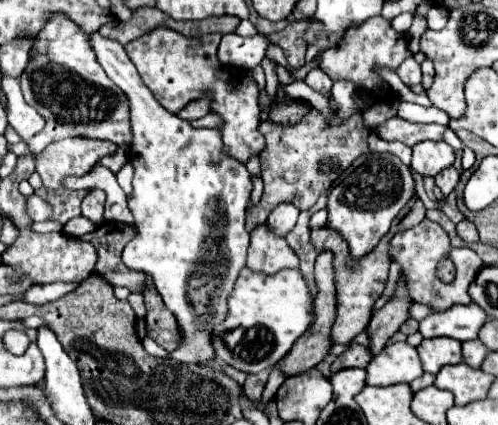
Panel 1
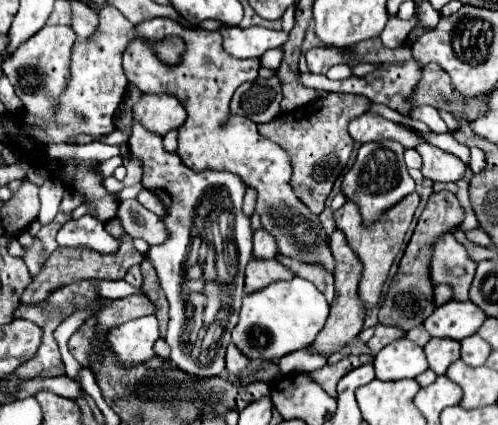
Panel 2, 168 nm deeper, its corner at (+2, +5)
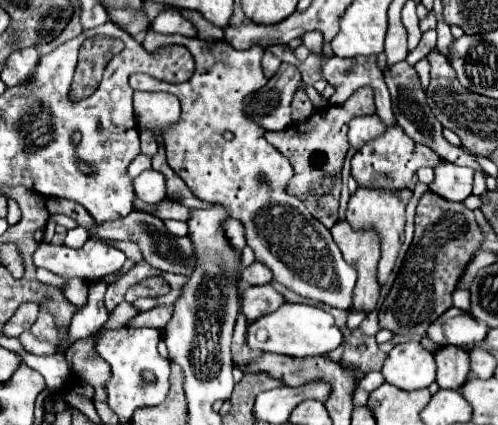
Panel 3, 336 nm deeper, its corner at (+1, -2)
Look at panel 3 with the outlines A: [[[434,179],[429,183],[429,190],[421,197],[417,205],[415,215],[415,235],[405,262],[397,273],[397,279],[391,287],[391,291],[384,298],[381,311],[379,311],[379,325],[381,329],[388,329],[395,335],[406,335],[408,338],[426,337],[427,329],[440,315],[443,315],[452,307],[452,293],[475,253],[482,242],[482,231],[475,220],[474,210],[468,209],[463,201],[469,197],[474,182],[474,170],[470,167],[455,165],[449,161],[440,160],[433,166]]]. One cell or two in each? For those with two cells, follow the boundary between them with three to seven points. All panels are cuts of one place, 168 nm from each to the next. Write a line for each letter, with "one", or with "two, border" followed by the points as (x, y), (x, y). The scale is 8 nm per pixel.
A: two, border (429, 190), (440, 194), (448, 200), (462, 202)

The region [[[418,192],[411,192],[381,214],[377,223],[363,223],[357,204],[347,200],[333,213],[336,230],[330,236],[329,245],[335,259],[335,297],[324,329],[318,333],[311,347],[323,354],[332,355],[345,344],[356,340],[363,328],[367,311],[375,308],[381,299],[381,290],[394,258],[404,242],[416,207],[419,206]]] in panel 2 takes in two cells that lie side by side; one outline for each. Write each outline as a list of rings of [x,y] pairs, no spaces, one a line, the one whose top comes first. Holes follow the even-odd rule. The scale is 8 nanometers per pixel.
[[[411,192],[402,198],[400,202],[394,204],[389,211],[381,214],[381,219],[377,223],[363,223],[362,214],[357,208],[357,204],[352,200],[347,200],[338,210],[333,213],[336,228],[339,228],[346,235],[347,243],[354,250],[355,255],[361,260],[363,265],[363,273],[359,280],[359,299],[363,302],[363,307],[367,311],[375,308],[381,299],[381,290],[384,281],[387,279],[388,272],[394,258],[398,255],[404,242],[404,236],[411,224],[411,219],[414,216],[416,207],[419,206],[420,197],[418,192]]]
[[[339,228],[334,230],[330,236],[329,245],[335,259],[335,297],[331,303],[330,314],[327,317],[324,329],[318,333],[311,347],[323,354],[332,355],[341,350],[345,344],[356,340],[358,334],[363,328],[367,310],[363,307],[363,302],[359,299],[359,280],[363,273],[363,265],[357,255],[355,255],[352,247],[348,245],[346,235]]]

